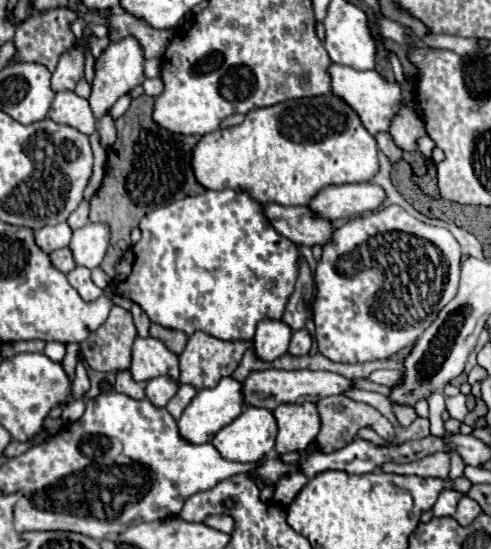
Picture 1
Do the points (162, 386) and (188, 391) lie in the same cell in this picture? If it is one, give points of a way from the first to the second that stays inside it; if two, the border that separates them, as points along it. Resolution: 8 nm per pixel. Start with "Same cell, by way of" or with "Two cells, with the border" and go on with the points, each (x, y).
Two cells, with the border (166, 407), (166, 404), (168, 404), (168, 402), (176, 395), (176, 392), (179, 388), (179, 384)

